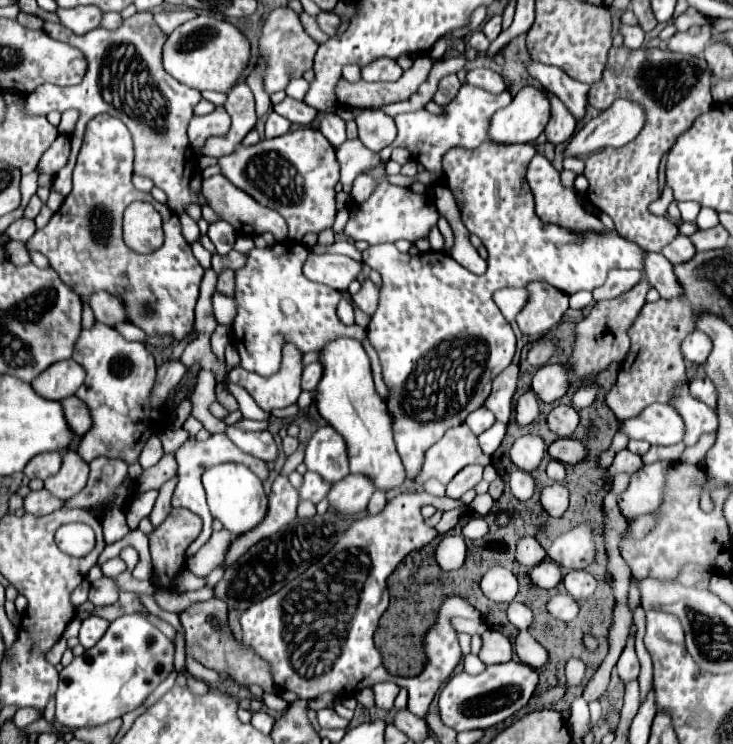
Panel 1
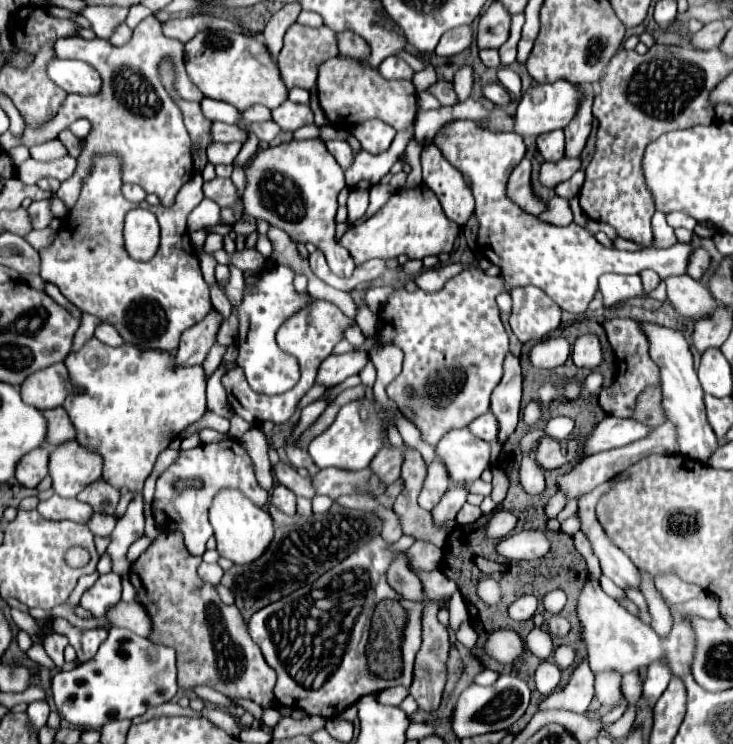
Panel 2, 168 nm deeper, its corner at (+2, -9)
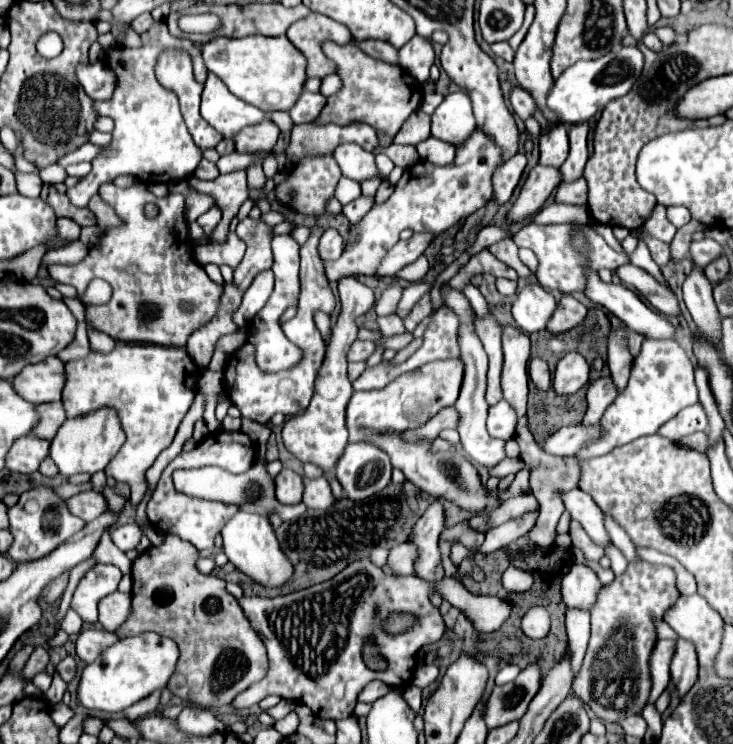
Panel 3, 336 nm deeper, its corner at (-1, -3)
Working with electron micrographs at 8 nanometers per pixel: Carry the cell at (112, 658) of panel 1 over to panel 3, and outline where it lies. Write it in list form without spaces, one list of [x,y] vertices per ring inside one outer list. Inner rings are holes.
[[[142,632],[124,640],[118,640],[114,646],[106,648],[100,658],[88,664],[80,678],[78,698],[90,712],[124,712],[144,696],[152,694],[154,690],[166,688],[174,666],[178,660],[176,642],[156,634],[156,632]]]

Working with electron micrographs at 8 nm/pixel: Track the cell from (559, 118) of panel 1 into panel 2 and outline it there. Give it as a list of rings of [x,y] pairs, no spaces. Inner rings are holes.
[[[555,130],[549,134],[543,134],[541,138],[537,138],[537,148],[541,152],[541,156],[549,162],[561,160],[565,154],[565,136],[563,130]]]

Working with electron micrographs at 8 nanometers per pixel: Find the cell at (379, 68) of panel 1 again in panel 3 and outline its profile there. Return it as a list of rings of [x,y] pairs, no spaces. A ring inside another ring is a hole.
[[[416,34],[398,52],[400,52],[400,66],[410,76],[414,76],[420,82],[428,80],[428,70],[434,64],[434,50],[432,50],[432,44],[428,38]]]

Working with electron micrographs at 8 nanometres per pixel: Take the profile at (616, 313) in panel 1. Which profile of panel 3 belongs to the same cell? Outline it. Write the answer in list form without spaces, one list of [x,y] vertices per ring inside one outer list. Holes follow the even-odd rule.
[[[646,236],[644,238],[644,244],[648,246],[648,250],[650,250],[650,254],[652,254],[652,258],[654,258],[654,262],[658,266],[662,266],[662,264],[666,264],[670,260],[670,246],[666,242]]]

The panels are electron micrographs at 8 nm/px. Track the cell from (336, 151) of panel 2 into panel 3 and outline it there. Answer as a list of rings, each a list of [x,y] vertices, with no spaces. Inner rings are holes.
[[[340,144],[334,150],[334,158],[344,178],[350,178],[354,182],[364,182],[368,178],[384,178],[376,168],[374,154],[366,152],[358,144]]]

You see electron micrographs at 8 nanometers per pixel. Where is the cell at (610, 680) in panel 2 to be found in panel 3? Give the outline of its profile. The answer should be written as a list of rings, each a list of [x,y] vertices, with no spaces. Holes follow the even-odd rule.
[[[644,560],[630,562],[624,574],[598,592],[592,606],[590,644],[572,690],[600,720],[620,724],[626,716],[644,710],[652,690],[650,654],[658,640],[654,620],[662,618],[678,596],[674,570]]]

